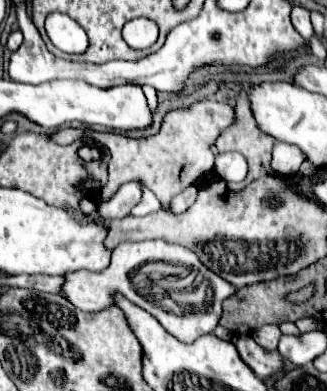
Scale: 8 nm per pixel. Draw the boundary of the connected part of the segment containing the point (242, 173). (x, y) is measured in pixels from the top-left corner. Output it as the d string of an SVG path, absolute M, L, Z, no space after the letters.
M217 153L215 155L215 171L221 179L229 183L245 181L247 177L247 161L239 153Z

